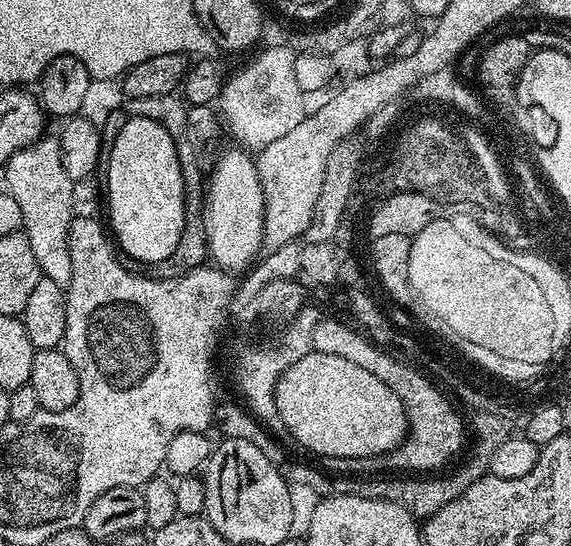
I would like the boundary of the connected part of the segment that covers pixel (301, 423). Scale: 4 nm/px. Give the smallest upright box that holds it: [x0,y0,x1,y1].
[275,351,407,458]

